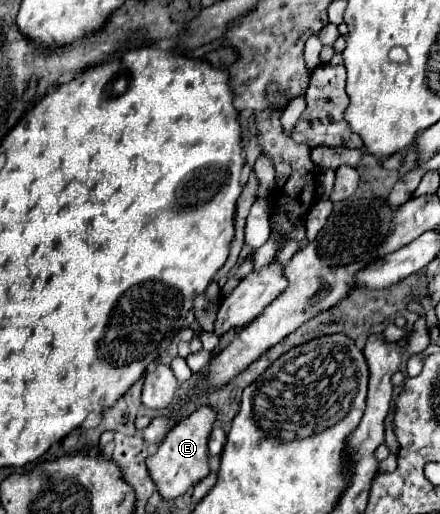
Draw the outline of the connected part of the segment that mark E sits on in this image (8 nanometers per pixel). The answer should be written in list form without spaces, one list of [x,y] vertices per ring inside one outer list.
[[[210,406],[196,408],[190,416],[180,420],[164,438],[156,454],[148,458],[148,472],[152,474],[152,480],[158,486],[158,492],[164,498],[176,498],[188,492],[196,482],[206,478],[210,474],[208,466],[208,438],[216,422],[216,410]]]

